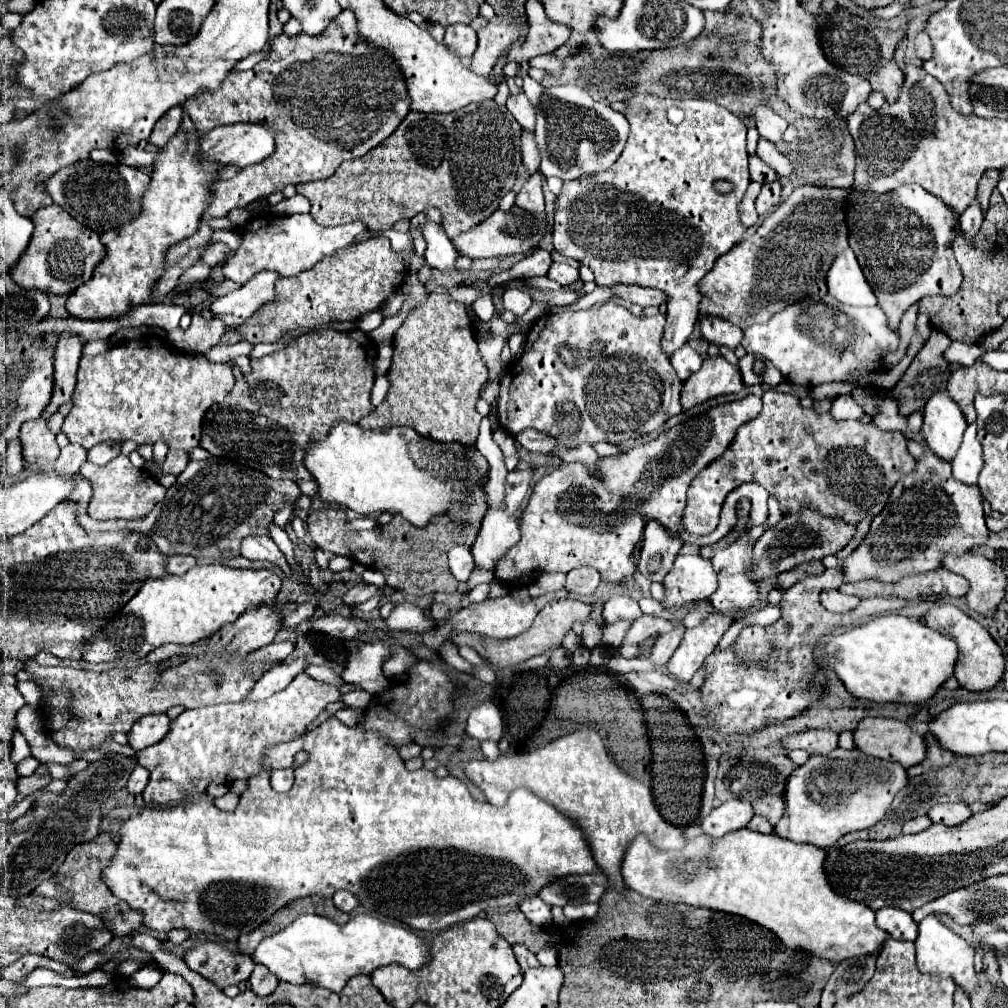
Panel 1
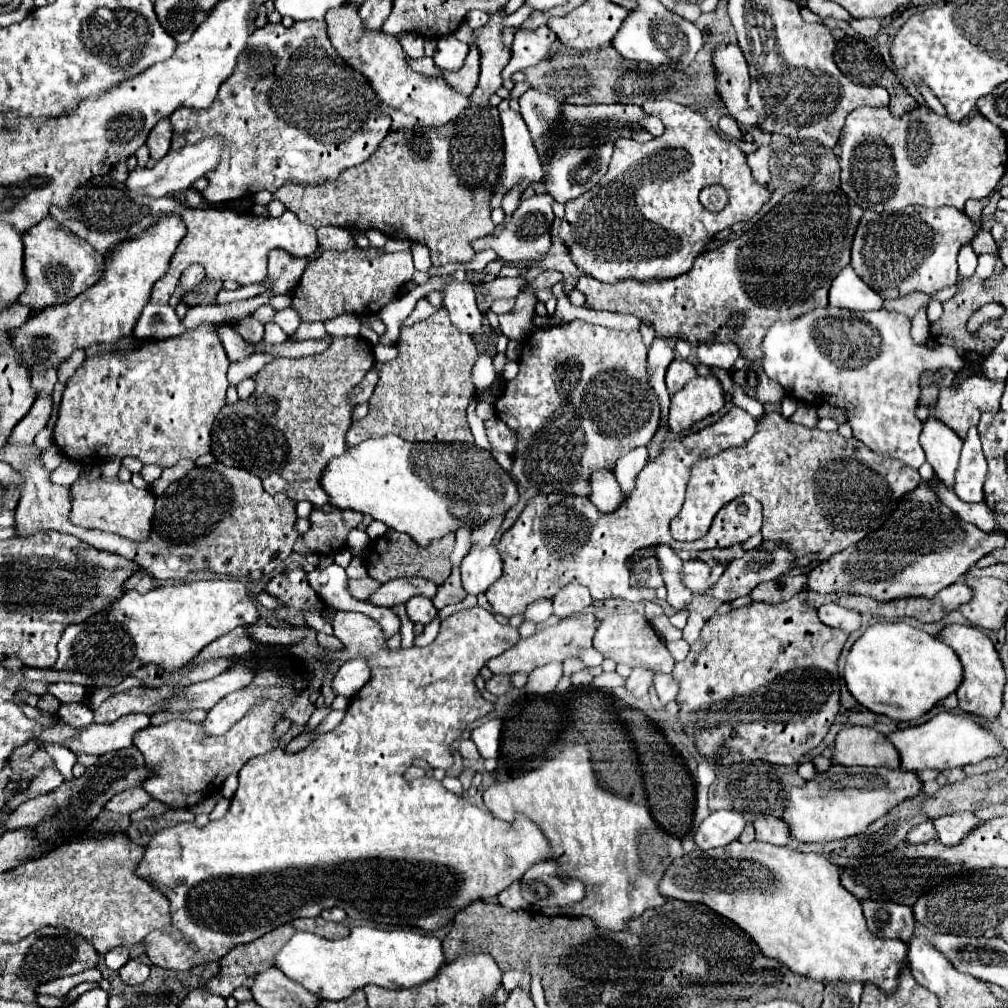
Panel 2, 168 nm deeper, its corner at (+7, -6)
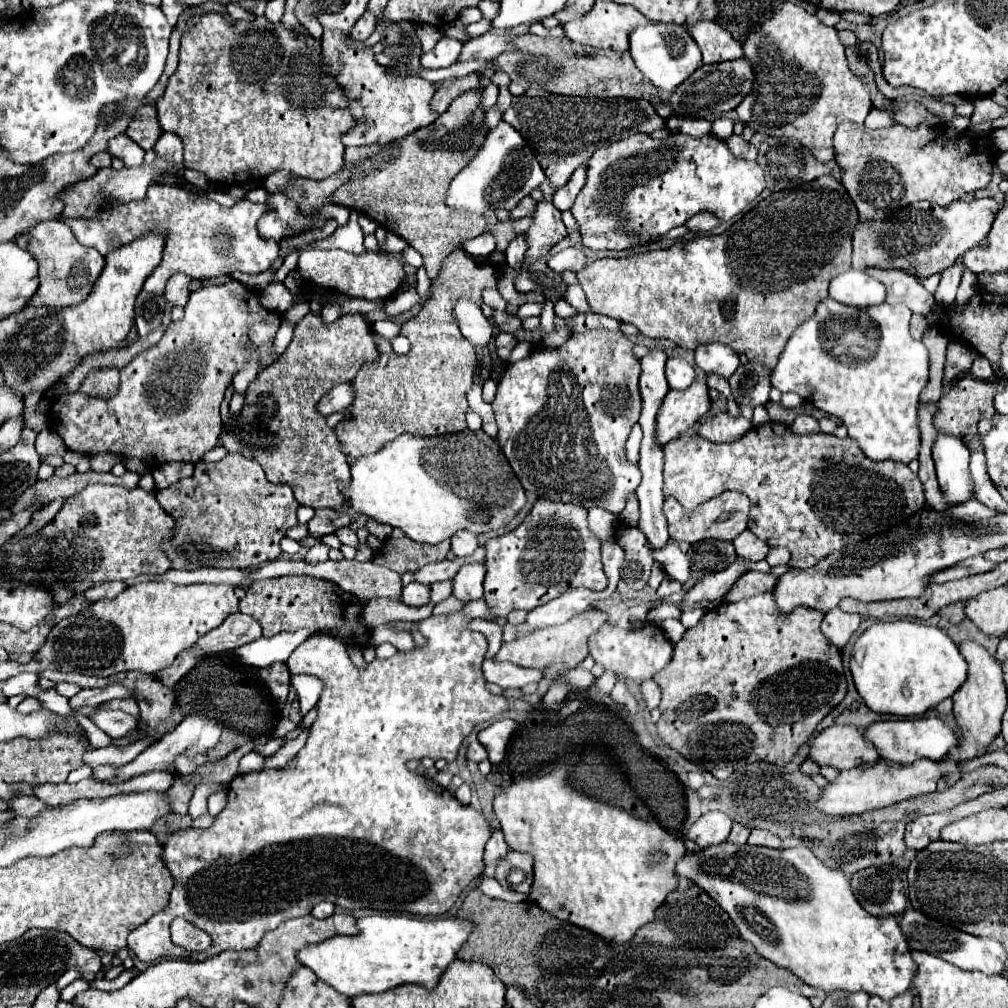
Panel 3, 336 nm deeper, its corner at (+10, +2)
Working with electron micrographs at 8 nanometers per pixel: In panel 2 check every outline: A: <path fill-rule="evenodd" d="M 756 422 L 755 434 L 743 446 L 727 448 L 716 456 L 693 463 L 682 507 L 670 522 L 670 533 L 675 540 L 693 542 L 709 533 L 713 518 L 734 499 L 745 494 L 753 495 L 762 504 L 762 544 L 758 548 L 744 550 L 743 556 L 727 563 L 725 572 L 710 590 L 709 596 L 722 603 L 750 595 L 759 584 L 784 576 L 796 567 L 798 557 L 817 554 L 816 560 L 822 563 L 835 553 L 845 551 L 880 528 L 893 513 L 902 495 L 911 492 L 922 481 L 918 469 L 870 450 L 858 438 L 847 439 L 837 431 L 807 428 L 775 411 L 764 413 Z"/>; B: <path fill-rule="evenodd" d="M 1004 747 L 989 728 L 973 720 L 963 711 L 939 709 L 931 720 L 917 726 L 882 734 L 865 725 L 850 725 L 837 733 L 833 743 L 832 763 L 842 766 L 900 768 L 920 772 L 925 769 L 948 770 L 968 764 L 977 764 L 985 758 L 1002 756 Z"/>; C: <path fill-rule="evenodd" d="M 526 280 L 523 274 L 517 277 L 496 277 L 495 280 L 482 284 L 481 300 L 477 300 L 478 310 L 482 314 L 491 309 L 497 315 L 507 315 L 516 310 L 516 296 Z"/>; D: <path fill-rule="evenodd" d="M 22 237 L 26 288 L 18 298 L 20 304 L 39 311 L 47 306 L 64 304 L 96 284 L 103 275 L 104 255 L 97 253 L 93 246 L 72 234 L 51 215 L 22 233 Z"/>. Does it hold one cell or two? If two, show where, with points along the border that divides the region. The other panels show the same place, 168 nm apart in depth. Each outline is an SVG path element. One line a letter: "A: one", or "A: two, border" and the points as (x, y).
A: two, border (763, 539), (782, 540), (798, 556)
B: two, border (888, 735), (890, 743), (898, 751), (901, 766)
C: two, border (515, 299), (513, 297), (497, 298), (489, 306), (490, 308)
D: one

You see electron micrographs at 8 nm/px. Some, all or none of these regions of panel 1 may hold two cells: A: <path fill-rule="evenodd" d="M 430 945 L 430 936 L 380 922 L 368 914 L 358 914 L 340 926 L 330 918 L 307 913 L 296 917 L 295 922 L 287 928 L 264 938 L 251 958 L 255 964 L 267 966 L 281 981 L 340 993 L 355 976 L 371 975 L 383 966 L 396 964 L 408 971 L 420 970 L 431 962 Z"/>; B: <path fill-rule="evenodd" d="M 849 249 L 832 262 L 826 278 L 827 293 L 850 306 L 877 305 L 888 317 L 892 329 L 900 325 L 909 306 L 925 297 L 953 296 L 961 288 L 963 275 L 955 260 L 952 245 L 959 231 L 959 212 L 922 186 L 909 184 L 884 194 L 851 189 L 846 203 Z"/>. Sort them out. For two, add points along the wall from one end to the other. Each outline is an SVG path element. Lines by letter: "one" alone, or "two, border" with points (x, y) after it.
A: one
B: two, border (849, 249), (853, 252), (865, 280), (874, 292), (877, 304)

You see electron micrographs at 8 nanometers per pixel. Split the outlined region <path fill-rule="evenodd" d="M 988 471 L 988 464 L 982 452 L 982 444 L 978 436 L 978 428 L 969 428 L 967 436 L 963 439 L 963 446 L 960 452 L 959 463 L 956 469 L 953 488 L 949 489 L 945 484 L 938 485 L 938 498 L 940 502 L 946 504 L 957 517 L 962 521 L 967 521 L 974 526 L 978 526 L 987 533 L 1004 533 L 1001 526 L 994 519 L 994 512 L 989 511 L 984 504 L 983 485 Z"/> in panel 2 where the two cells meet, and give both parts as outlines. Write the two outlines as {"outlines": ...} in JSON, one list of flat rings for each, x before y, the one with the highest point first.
{"outlines":[[[972,426,963,439,952,488,955,495,963,502,984,502,983,485,987,471,988,464,982,452,978,428]],[[943,483,938,485,938,498,940,502,943,502,953,510,957,517,962,518,962,521,978,526,987,533,1004,533,1004,530,994,519,994,512,989,511,984,502,963,502,955,495,953,489,947,488]]]}

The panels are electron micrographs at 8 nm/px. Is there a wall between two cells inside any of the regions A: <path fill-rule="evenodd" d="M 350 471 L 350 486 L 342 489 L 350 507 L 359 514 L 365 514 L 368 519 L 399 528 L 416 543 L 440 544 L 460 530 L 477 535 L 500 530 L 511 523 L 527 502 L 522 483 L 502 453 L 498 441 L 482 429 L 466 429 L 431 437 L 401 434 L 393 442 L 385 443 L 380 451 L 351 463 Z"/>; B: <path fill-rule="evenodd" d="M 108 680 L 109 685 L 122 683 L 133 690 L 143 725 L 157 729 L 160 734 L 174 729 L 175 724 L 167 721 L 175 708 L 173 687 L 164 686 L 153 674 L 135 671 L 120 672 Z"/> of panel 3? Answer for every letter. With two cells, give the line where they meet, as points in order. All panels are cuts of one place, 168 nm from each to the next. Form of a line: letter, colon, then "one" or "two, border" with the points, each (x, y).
A: one
B: one

